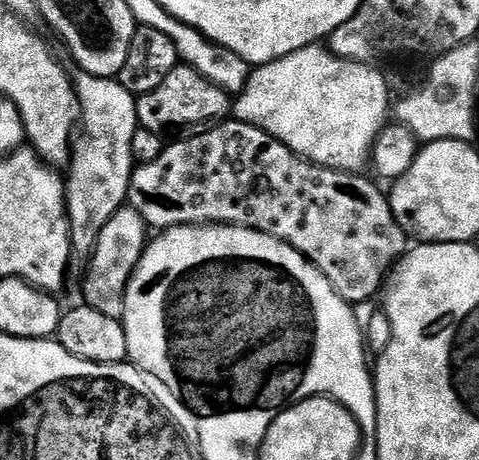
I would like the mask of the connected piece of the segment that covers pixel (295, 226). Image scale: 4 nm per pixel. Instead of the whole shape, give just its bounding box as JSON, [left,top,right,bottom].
[136,121,408,305]

